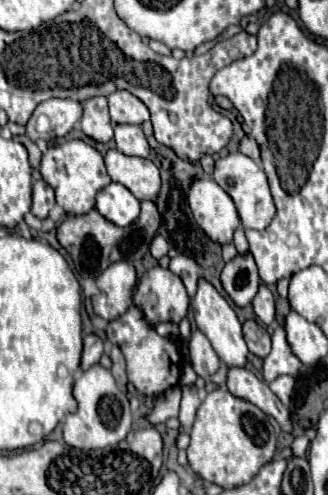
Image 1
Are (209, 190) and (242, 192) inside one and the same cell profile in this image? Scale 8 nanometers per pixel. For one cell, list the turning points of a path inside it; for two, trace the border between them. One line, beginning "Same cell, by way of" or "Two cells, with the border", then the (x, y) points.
Two cells, with the border (211, 177), (229, 196), (232, 196), (241, 219), (242, 227)

